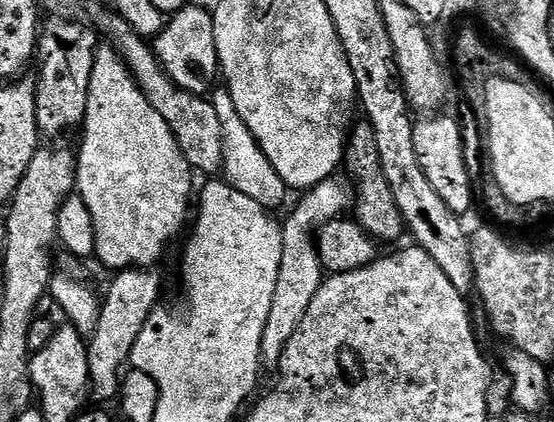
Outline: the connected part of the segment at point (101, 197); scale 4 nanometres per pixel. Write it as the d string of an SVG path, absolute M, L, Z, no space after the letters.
M101 45L97 48L97 56L95 57L95 65L91 69L91 89L87 97L87 113L85 114L85 122L83 124L83 132L85 136L81 139L81 151L76 152L77 157L77 185L76 194L83 197L83 201L87 205L87 210L91 212L91 221L95 225L95 259L101 262L103 266L110 267L110 272L116 273L131 267L140 267L142 269L152 268L165 255L165 247L169 247L173 243L173 238L180 233L185 227L185 218L191 215L191 200L195 195L195 187L193 191L193 178L195 172L189 166L187 157L183 157L183 149L179 149L179 141L175 141L175 133L171 133L171 129L167 125L167 121L163 121L163 117L159 117L159 113L155 113L155 109L151 105L151 101L147 101L147 97L143 97L143 93L139 89L139 85L133 79L133 74L129 68L121 61L121 56L113 50L112 46Z

